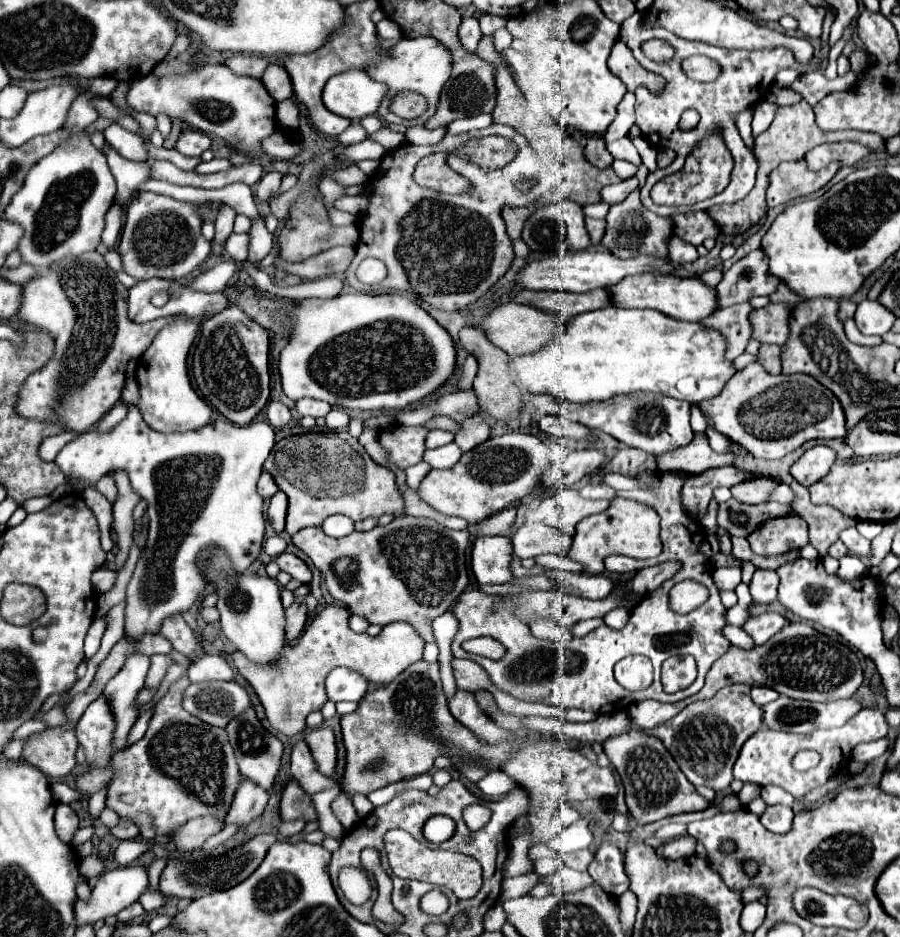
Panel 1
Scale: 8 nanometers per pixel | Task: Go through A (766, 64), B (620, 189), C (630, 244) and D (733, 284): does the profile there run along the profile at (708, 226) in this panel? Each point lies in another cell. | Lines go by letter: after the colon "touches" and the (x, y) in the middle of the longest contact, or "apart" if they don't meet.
A: touches (688, 211)
B: apart
C: touches (674, 225)
D: apart

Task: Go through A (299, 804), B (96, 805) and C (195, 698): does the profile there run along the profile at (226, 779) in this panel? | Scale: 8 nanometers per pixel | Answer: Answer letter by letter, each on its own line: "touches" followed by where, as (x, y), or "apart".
A: apart
B: touches (105, 797)
C: touches (196, 716)

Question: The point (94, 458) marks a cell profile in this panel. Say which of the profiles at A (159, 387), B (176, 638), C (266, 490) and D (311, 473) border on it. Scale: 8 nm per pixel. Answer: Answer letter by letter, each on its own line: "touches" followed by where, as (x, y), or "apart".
A: touches (165, 433)
B: touches (165, 618)
C: touches (256, 485)
D: touches (267, 456)

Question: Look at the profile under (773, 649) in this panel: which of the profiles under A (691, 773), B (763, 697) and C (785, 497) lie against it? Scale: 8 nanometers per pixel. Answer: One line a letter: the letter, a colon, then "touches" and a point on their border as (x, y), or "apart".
A: touches (720, 689)
B: touches (767, 686)
C: apart

